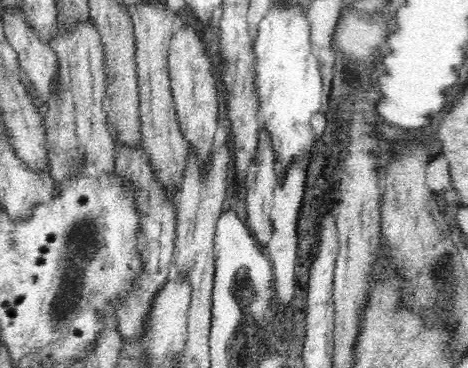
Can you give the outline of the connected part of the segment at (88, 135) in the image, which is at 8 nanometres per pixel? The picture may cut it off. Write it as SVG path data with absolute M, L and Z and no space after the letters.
M90 18L87 20L81 20L81 22L73 22L67 30L63 30L60 32L60 28L57 28L57 34L53 36L53 40L49 42L49 46L51 50L55 52L57 55L57 61L59 61L59 76L55 78L55 92L53 92L53 98L47 102L46 108L43 111L45 115L45 128L47 133L47 154L49 159L50 166L50 175L54 182L65 182L65 178L71 178L71 174L75 172L75 170L79 170L79 166L83 165L83 158L88 158L88 162L92 162L92 166L96 166L96 173L94 176L101 176L103 172L106 174L111 174L113 172L113 168L115 168L115 142L114 137L112 136L112 132L108 129L107 123L107 115L106 115L106 72L104 71L104 54L103 54L103 43L101 42L99 33L95 28L95 25L90 22Z

